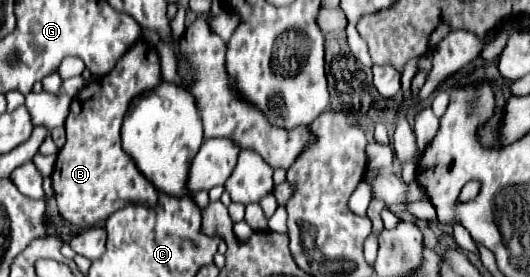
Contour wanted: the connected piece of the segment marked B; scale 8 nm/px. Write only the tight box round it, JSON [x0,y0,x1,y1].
[51,40,161,228]

